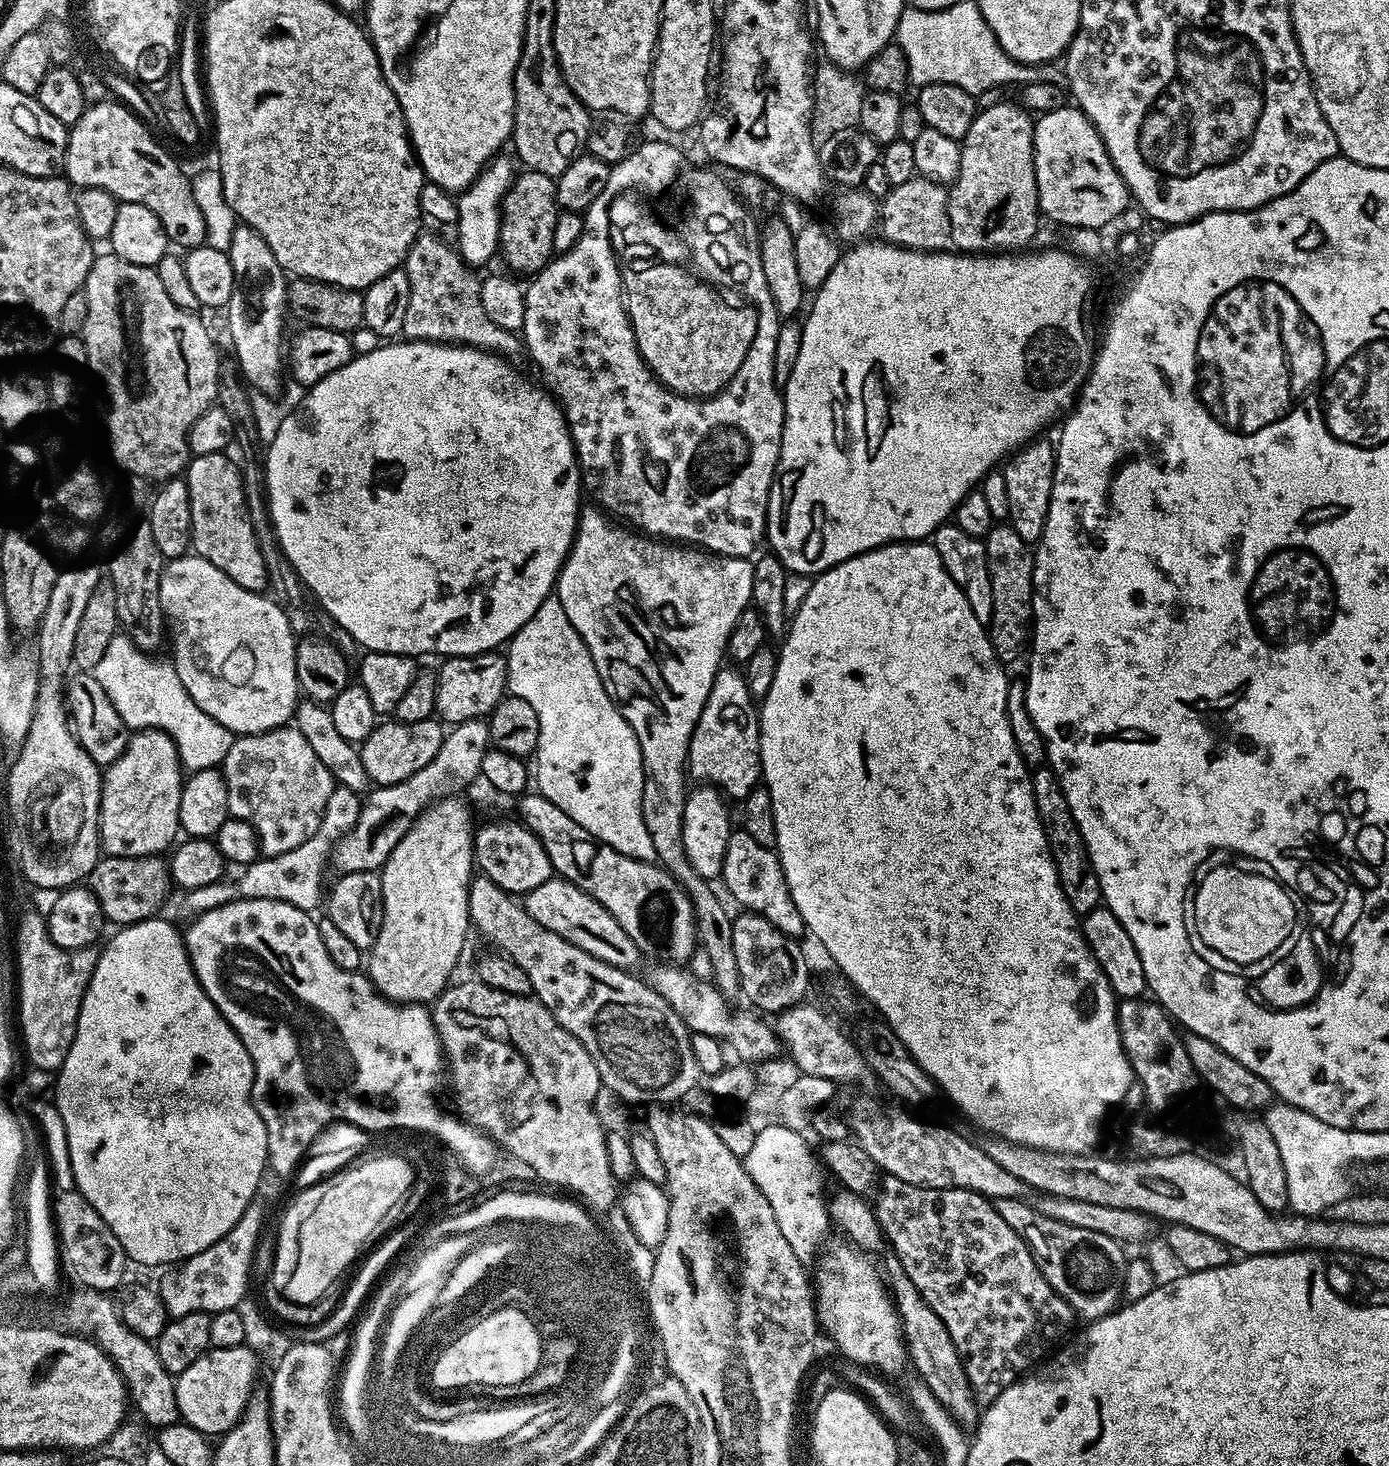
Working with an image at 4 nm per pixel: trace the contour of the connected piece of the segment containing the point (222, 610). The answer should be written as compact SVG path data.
M195 554L180 556L178 559L169 560L165 563L162 578L159 580L159 600L166 617L168 627L168 638L171 644L172 653L170 658L175 666L176 673L186 686L198 708L210 718L214 718L222 726L232 730L233 735L252 735L254 733L269 732L270 729L285 727L294 717L296 707L300 701L299 684L297 682L296 645L297 639L290 628L286 614L275 599L266 598L263 593L246 590L239 586L229 575L223 574L208 559Z

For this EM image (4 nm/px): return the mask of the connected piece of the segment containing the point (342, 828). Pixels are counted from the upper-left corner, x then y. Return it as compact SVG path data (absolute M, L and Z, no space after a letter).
M335 785L330 794L326 808L323 810L323 820L319 824L310 839L294 850L285 854L274 856L262 856L254 863L247 865L236 884L230 880L211 883L210 886L187 889L176 904L171 905L173 919L193 919L202 913L216 909L220 905L229 904L236 900L274 900L284 901L298 909L307 912L314 911L319 900L324 896L322 884L324 882L324 870L329 867L333 849L337 841L348 833L360 817L364 802L361 795L342 785Z

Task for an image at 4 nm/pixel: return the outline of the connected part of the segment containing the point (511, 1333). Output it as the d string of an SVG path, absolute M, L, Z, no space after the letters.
M504 1312L495 1315L489 1320L473 1322L457 1340L452 1340L443 1345L436 1353L433 1363L432 1385L435 1389L448 1390L448 1388L468 1388L471 1384L485 1384L488 1388L507 1388L511 1382L527 1376L536 1367L539 1355L539 1344L532 1325L528 1324L519 1312Z

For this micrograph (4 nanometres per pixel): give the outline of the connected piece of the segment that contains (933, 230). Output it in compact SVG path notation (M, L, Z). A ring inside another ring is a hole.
M921 176L895 185L880 204L881 230L887 243L923 252L947 251L952 242L947 187Z

